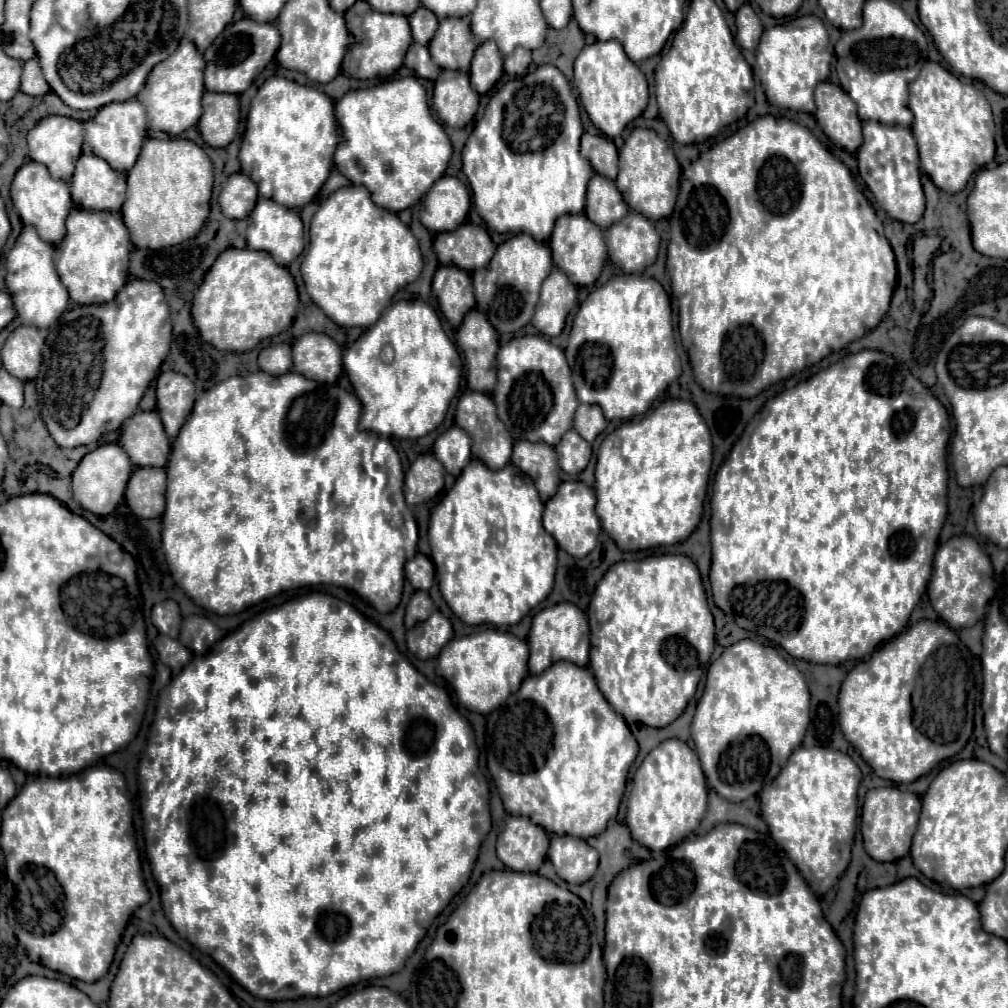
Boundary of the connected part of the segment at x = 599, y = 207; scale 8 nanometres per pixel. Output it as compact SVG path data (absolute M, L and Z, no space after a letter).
M594 174L592 182L588 184L584 212L592 222L596 222L596 226L608 228L612 226L612 222L618 222L628 212L628 206L610 178Z

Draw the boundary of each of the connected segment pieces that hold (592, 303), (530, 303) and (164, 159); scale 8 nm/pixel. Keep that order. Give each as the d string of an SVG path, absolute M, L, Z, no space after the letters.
M616 274L604 286L594 288L588 298L580 304L568 346L566 358L572 366L572 380L576 388L576 396L580 402L598 404L608 420L626 420L638 414L644 414L650 404L674 382L678 380L682 368L676 352L674 330L672 330L672 308L670 298L660 286L658 280L646 278L642 274Z
M516 234L502 242L484 270L472 274L476 308L488 316L498 332L516 332L530 322L540 296L540 286L552 270L550 247L544 242L536 242L528 234Z
M148 138L136 166L128 172L128 192L122 206L122 218L134 246L158 250L196 236L210 212L212 178L212 162L194 142Z

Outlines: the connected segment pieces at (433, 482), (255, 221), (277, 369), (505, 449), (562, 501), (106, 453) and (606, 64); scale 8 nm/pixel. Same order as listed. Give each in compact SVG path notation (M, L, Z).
M420 454L406 472L404 496L408 504L420 504L434 498L444 488L444 466L432 454Z
M258 198L254 210L248 216L246 244L248 244L250 250L264 250L264 252L272 254L272 258L278 264L288 266L304 250L304 226L302 226L302 220L294 210L286 210L286 208L278 206L272 200Z
M274 344L260 352L258 364L268 374L286 374L292 370L290 344Z
M466 392L460 396L456 406L456 424L472 436L472 454L480 458L492 470L498 470L510 462L512 456L512 436L504 430L504 424L496 418L496 406L488 394Z
M580 480L562 482L558 486L558 492L546 502L544 510L544 528L548 534L552 534L562 550L572 554L574 558L584 558L590 554L596 546L598 534L600 534L600 520L594 512L596 506L596 494L590 486L586 486Z
M118 444L98 446L96 450L88 452L80 460L78 468L74 470L74 474L72 474L72 496L84 510L98 514L98 516L106 516L124 498L124 490L126 490L126 484L128 484L132 470L134 470L134 466L130 462L128 454L124 454L124 450Z
M616 40L584 46L574 62L574 88L592 124L608 138L620 136L626 124L638 118L648 104L648 82Z

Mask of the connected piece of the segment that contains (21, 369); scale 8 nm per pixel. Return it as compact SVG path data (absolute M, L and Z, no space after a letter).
M18 326L6 340L2 348L2 364L4 368L20 378L20 380L34 380L40 362L42 362L42 346L46 338L46 330L34 326Z

